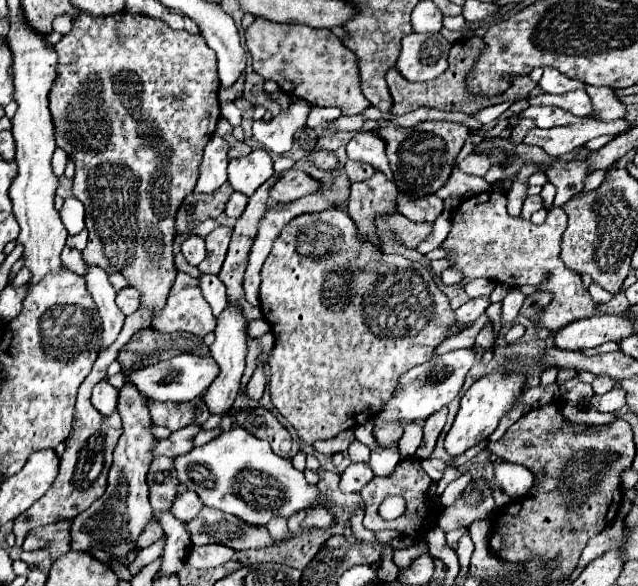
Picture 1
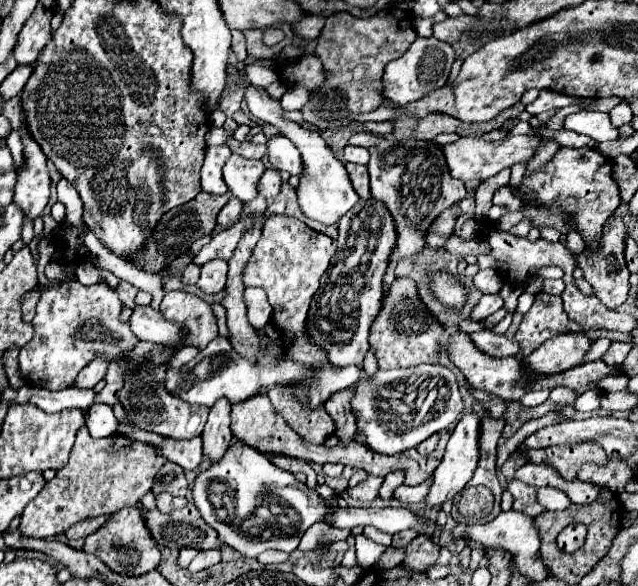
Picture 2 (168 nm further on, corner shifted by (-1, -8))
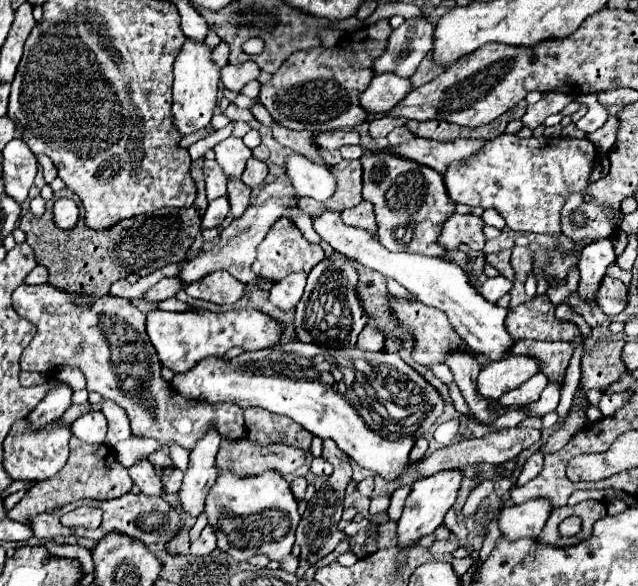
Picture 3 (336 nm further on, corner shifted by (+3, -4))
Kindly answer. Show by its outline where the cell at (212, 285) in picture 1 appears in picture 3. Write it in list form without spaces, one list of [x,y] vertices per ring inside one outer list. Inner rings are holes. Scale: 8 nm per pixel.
[[[300,341],[252,353],[244,351],[232,361],[210,357],[208,361],[200,361],[196,369],[190,369],[184,375],[174,375],[172,389],[176,389],[176,393],[186,399],[208,403],[232,401],[242,409],[262,407],[272,413],[286,415],[316,437],[336,441],[340,451],[344,451],[360,467],[372,471],[374,475],[380,475],[384,481],[394,481],[406,471],[408,453],[418,439],[418,429],[430,427],[444,411],[444,401],[438,391],[430,383],[426,383],[426,379],[422,379],[412,367],[408,367],[396,353],[368,353],[358,347],[330,349],[320,345],[306,345]]]

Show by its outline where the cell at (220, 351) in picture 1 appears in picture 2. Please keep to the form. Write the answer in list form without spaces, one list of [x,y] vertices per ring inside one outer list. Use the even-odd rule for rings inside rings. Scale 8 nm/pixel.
[[[226,397],[218,399],[208,415],[206,427],[202,431],[204,441],[204,455],[210,461],[218,461],[228,445],[232,443],[232,431],[230,431],[230,401]]]

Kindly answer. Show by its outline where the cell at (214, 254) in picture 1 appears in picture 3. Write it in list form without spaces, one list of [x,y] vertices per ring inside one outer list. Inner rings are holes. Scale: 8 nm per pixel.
[[[212,273],[212,277],[204,277],[204,281],[188,285],[186,293],[216,305],[232,305],[244,295],[244,289],[246,285],[236,281],[230,273]]]

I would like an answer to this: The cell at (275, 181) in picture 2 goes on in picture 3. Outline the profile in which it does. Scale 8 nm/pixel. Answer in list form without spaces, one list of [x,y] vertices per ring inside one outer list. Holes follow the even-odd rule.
[[[252,157],[252,159],[246,163],[246,169],[244,169],[244,173],[242,173],[240,179],[242,179],[248,187],[258,187],[258,185],[264,183],[266,175],[268,175],[268,165]]]

